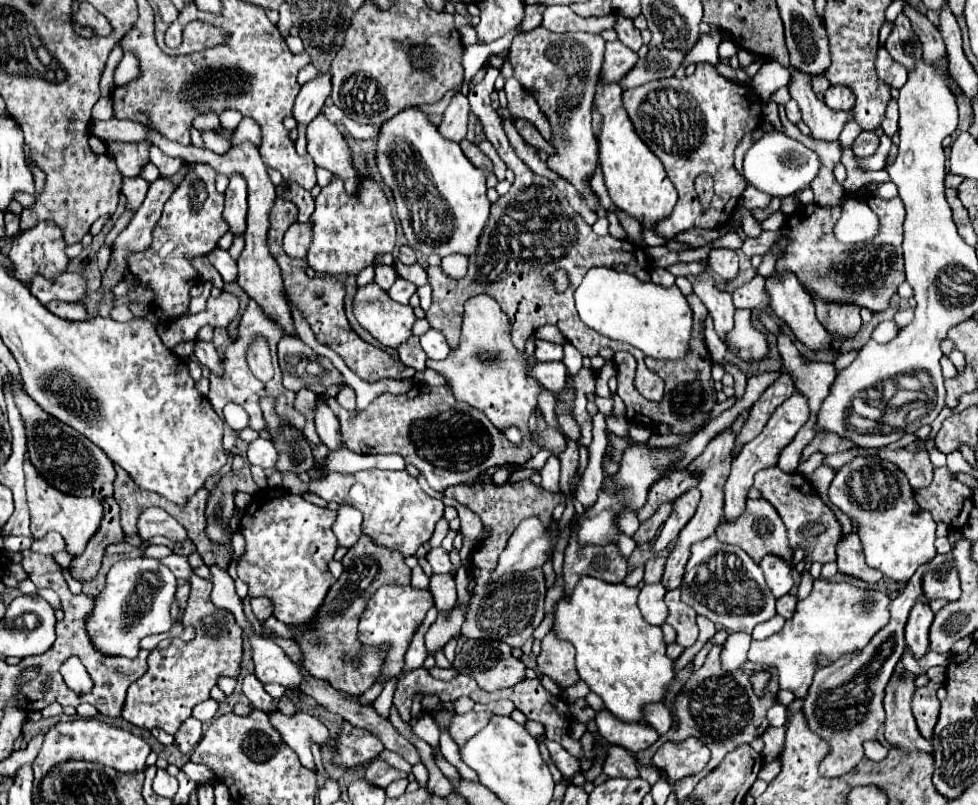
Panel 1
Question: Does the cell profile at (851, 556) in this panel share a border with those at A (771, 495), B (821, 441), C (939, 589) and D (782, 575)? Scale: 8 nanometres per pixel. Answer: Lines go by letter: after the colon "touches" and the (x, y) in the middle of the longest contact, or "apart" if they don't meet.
A: touches (835, 546)
B: apart
C: apart
D: apart

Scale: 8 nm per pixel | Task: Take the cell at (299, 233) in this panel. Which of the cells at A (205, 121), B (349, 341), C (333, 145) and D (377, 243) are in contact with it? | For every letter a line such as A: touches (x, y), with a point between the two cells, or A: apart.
A: apart
B: touches (283, 246)
C: apart
D: touches (312, 238)

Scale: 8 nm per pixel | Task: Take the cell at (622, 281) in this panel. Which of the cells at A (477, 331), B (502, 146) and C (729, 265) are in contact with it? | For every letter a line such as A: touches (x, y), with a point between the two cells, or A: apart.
A: apart
B: touches (594, 329)
C: apart

